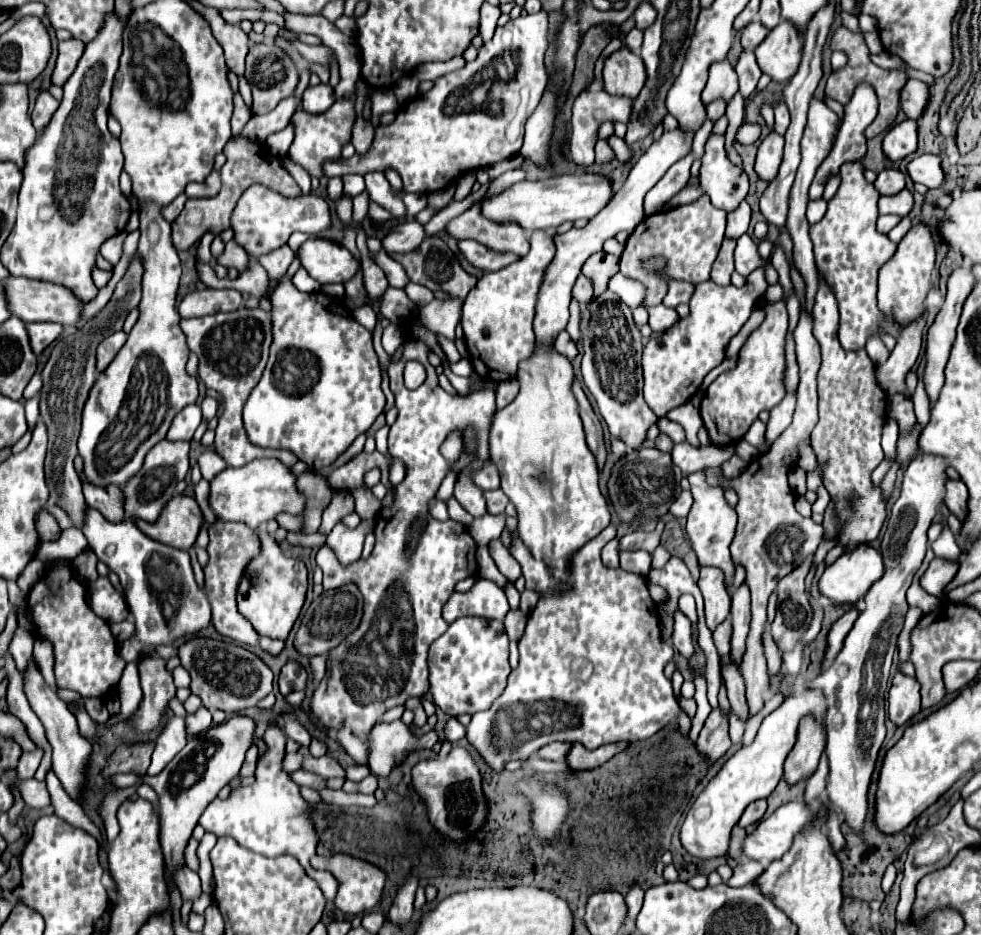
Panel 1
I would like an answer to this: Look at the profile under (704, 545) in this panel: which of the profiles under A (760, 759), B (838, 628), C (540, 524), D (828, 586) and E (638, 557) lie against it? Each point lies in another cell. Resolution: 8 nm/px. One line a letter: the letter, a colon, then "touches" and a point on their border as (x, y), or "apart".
A: apart
B: apart
C: apart
D: apart
E: apart

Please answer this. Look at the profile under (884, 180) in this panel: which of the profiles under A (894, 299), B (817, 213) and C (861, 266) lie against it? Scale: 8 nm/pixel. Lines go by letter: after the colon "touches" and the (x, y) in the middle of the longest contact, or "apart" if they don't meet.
A: apart
B: apart
C: touches (876, 189)

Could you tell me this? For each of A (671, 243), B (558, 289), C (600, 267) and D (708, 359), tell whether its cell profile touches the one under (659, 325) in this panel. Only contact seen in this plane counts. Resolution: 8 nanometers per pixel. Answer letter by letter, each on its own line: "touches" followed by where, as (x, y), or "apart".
A: touches (654, 305)
B: apart
C: apart
D: touches (667, 329)

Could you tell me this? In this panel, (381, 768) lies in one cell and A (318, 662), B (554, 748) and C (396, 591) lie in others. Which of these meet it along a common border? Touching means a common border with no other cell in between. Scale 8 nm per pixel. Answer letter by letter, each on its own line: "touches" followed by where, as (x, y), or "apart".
A: apart
B: apart
C: touches (370, 728)

